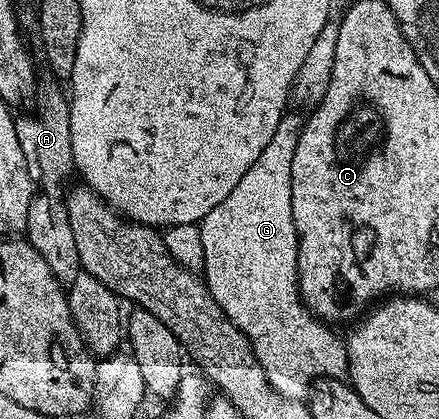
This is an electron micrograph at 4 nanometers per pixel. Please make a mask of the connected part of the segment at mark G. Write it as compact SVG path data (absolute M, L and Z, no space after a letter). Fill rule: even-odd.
M294 109L284 113L273 133L273 141L269 141L261 157L249 165L249 173L245 173L245 177L237 181L233 193L229 193L229 197L225 197L225 201L221 201L221 205L217 205L217 209L210 211L198 224L203 246L201 275L207 284L207 292L235 322L237 329L246 335L267 382L276 391L284 393L294 392L294 387L322 378L343 379L349 371L346 342L338 339L331 332L334 330L322 319L316 319L299 296L299 234L293 221L291 166L304 122L304 116L299 116Z

